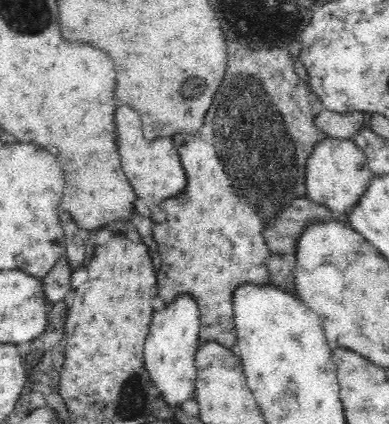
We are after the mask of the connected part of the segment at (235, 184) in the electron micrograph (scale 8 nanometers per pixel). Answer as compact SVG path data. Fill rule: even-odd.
M228 40L226 46L228 68L224 74L224 84L228 84L228 90L220 88L216 92L208 116L196 134L179 132L171 136L185 175L188 176L188 185L181 193L161 202L162 210L168 218L162 224L154 224L152 232L159 244L162 258L162 268L158 270L158 296L164 302L172 302L178 294L194 296L201 318L199 344L216 341L228 349L234 349L238 356L233 311L234 289L242 283L265 285L271 282L265 262L272 252L263 235L263 224L270 222L272 216L283 211L294 198L305 196L308 157L327 134L314 124L315 116L323 109L322 101L294 71L294 60L290 52L284 48L276 48L276 52L240 48L240 44L228 44ZM242 160L258 160L262 170L242 174ZM170 246L176 250L198 252L170 252Z

